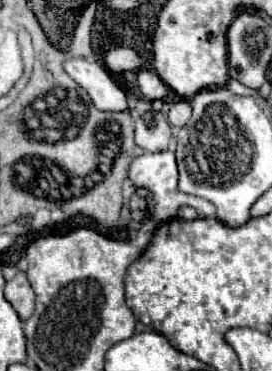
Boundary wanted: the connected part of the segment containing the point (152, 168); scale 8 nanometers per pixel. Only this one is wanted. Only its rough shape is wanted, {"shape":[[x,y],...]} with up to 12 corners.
{"shape":[[173,151],[145,153],[131,163],[129,177],[155,199],[153,217],[175,217],[181,205],[199,217],[217,207],[177,189]]}

